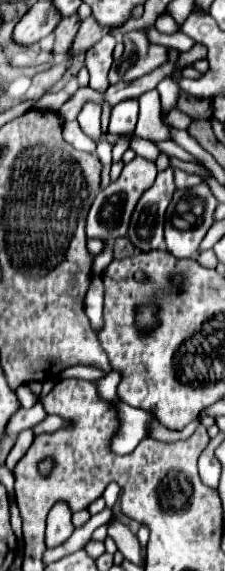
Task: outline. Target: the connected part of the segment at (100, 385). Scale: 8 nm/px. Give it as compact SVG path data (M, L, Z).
M111 371L111 373L107 373L105 377L97 379L95 385L97 385L97 391L99 391L101 399L105 399L105 401L109 401L109 403L117 403L115 389L117 389L119 381L121 381L121 377L119 377L117 371Z

